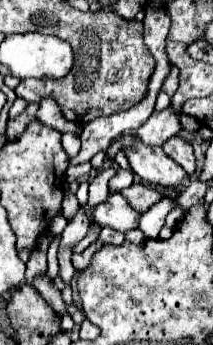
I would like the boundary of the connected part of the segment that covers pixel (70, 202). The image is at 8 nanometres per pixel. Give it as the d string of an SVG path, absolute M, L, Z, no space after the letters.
M75 194L65 196L65 198L63 198L63 216L65 216L67 220L73 220L73 216L77 214L77 210L79 210L79 204L77 204Z

